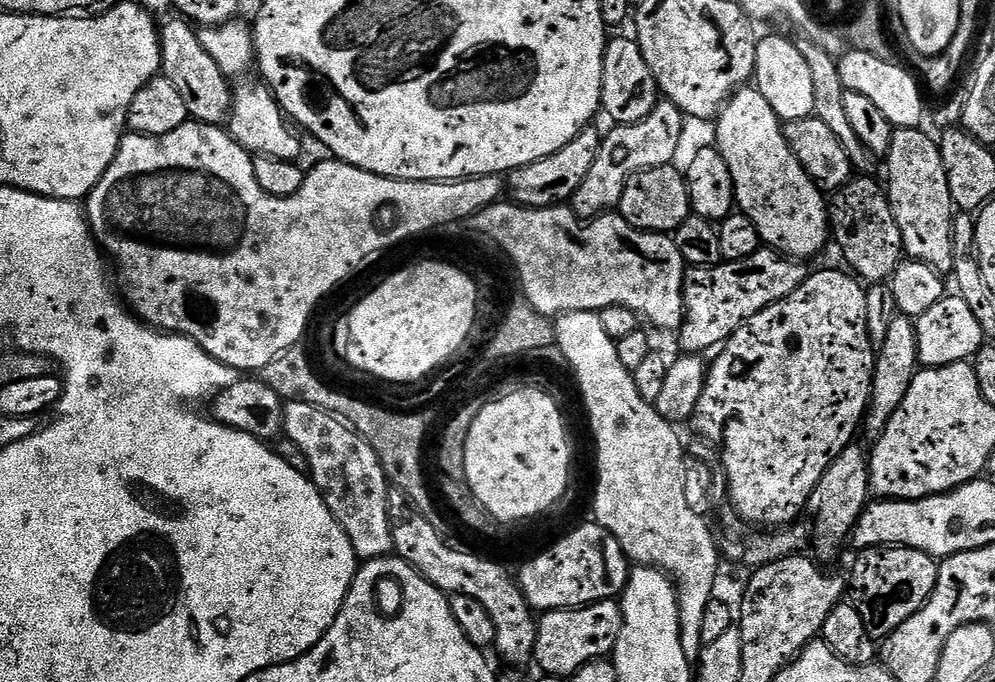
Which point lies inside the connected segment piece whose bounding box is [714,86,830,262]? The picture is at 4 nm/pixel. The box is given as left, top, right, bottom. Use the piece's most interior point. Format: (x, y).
(791, 212)

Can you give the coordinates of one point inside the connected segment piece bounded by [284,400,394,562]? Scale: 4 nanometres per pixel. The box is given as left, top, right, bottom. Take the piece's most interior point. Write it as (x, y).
(343, 466)

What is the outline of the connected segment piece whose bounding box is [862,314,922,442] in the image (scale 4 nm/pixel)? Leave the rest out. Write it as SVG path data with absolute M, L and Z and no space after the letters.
M896 314L887 335L883 340L882 348L875 351L876 365L872 375L872 393L868 399L868 411L862 421L862 432L869 436L869 441L879 440L886 430L890 418L902 406L902 398L906 398L906 390L910 390L910 382L914 382L916 373L921 371L922 365L918 358L918 334L913 317Z

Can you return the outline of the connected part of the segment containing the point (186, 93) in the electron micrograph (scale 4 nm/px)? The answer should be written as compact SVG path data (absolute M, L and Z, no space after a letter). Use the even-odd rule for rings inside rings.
M175 18L159 29L160 71L178 89L186 101L186 110L193 121L201 124L223 125L232 115L233 85L229 77L218 70L218 62L206 54L197 29L183 18ZM229 84L229 85L228 85Z

